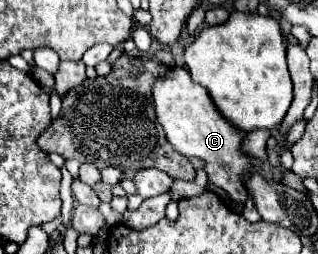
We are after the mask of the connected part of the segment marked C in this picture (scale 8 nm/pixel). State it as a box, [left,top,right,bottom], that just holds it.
[152,65,250,205]

